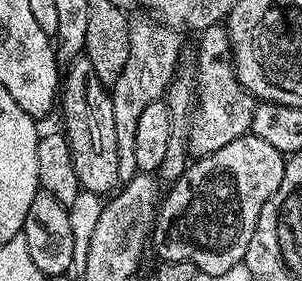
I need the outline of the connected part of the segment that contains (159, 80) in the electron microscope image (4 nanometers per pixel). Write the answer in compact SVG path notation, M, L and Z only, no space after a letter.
M149 19L151 20L131 20L129 62L125 62L121 78L117 78L117 82L109 88L113 102L113 126L117 133L117 174L123 182L133 179L139 172L136 139L141 110L145 110L149 102L164 99L167 87L180 71L179 55L183 52L184 33L178 28L168 27L158 19Z

